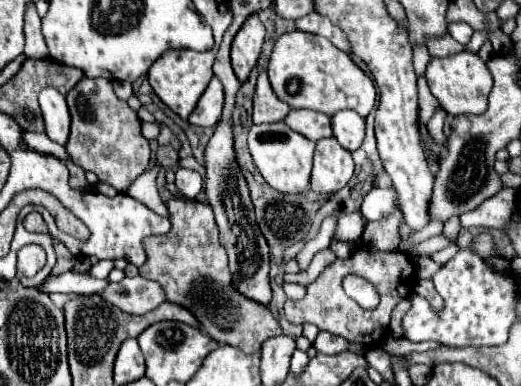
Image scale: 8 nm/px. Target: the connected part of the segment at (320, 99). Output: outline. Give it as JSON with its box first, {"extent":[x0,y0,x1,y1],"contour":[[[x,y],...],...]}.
{"extent":[267,31,377,117],"contour":[[[293,31],[281,35],[269,57],[267,73],[273,91],[291,109],[311,109],[329,117],[341,109],[353,109],[361,117],[367,117],[375,105],[377,91],[369,75],[329,39],[313,33]]]}

